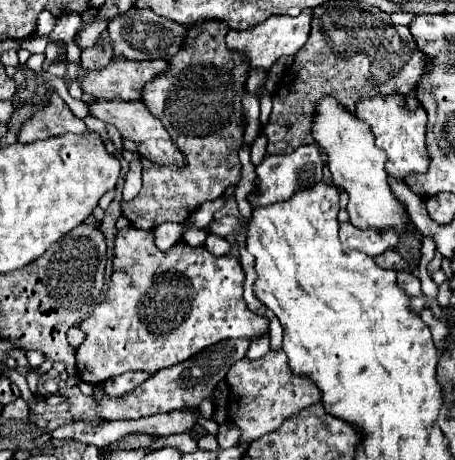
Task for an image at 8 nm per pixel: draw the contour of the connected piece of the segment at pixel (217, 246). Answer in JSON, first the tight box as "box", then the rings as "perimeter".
{"box":[204,234,232,256],"perimeter":[[[208,234],[204,246],[206,246],[214,256],[228,256],[228,254],[232,254],[232,244],[230,244],[226,238],[216,236],[216,234]]]}

